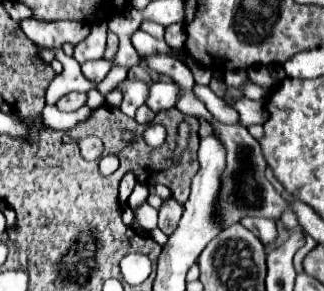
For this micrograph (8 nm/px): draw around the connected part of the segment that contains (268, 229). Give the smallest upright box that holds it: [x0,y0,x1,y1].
[241,216,277,246]

